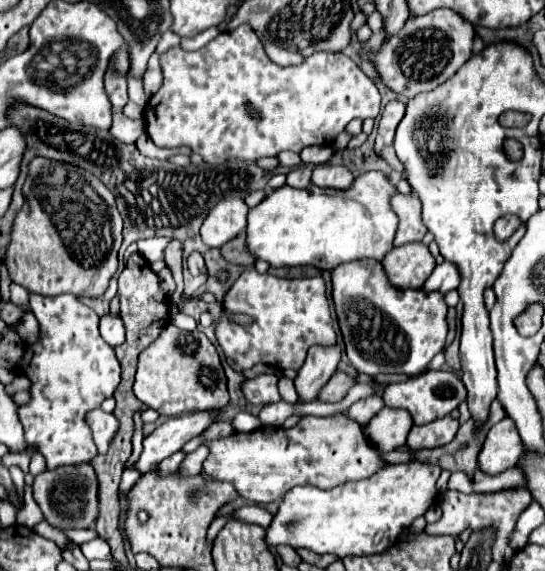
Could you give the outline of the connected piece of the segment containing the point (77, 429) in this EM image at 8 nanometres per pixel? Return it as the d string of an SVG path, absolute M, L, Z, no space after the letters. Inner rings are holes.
M29 293L29 303L41 326L41 342L29 346L21 360L21 368L33 382L31 402L17 408L25 440L39 446L51 470L91 462L93 456L97 456L97 448L85 424L85 414L99 408L119 386L121 368L117 356L99 334L99 316L77 296L59 294L43 298ZM79 402L83 404L83 412L79 412Z

